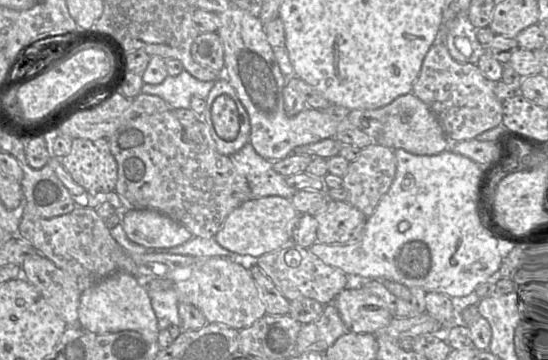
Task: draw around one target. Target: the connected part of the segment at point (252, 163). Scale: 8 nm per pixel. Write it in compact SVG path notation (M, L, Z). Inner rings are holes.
M251 144L230 156L237 171L245 176L250 184L252 199L268 196L292 198L297 192L286 183L286 177L275 172L273 162L259 156Z

